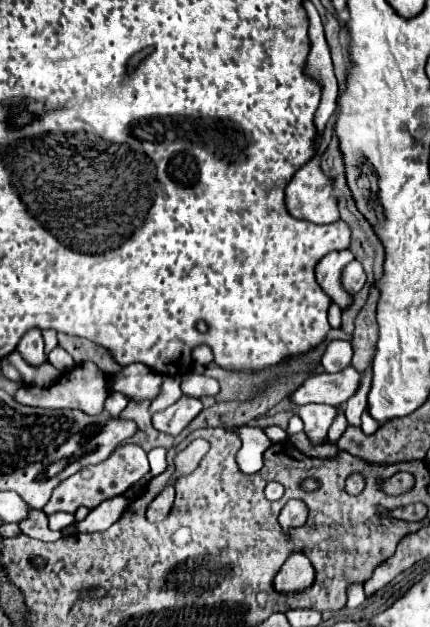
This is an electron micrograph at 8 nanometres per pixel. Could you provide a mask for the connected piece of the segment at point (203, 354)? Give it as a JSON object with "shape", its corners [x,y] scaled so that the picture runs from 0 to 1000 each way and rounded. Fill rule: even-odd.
{"shape":[[[479,550],[456,553],[451,563],[447,563],[447,569],[451,569],[451,579],[456,579],[460,585],[479,585],[479,582],[498,573],[498,569],[493,569],[493,560],[488,560]]]}

